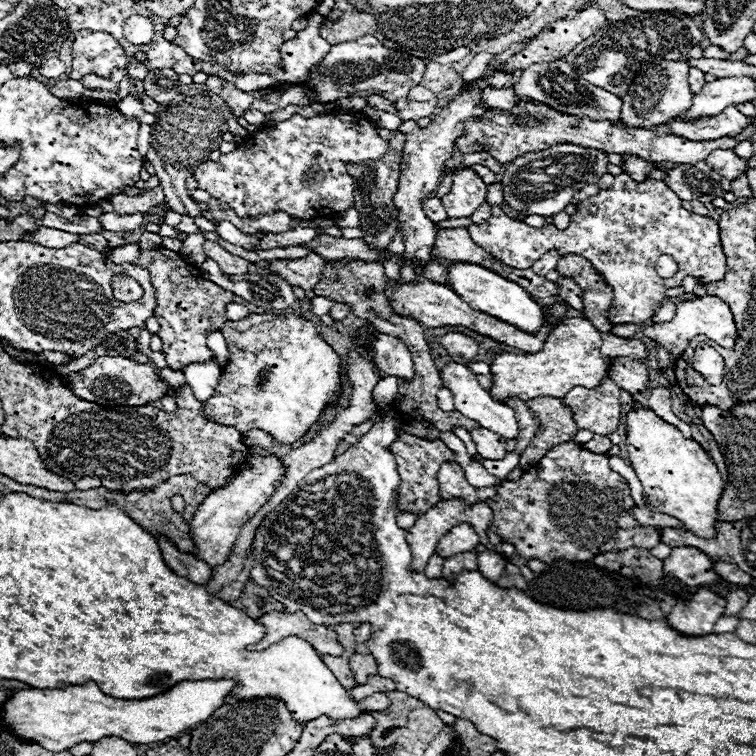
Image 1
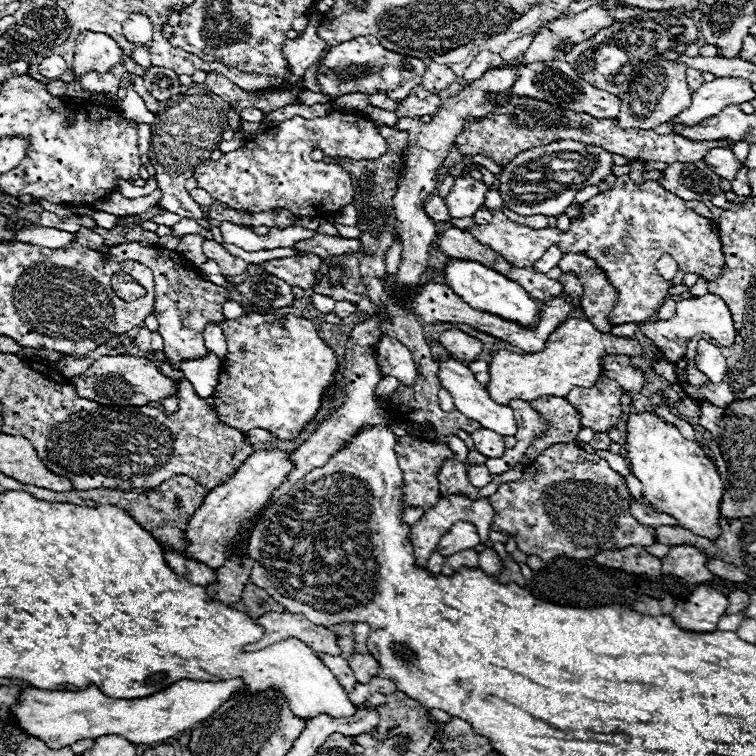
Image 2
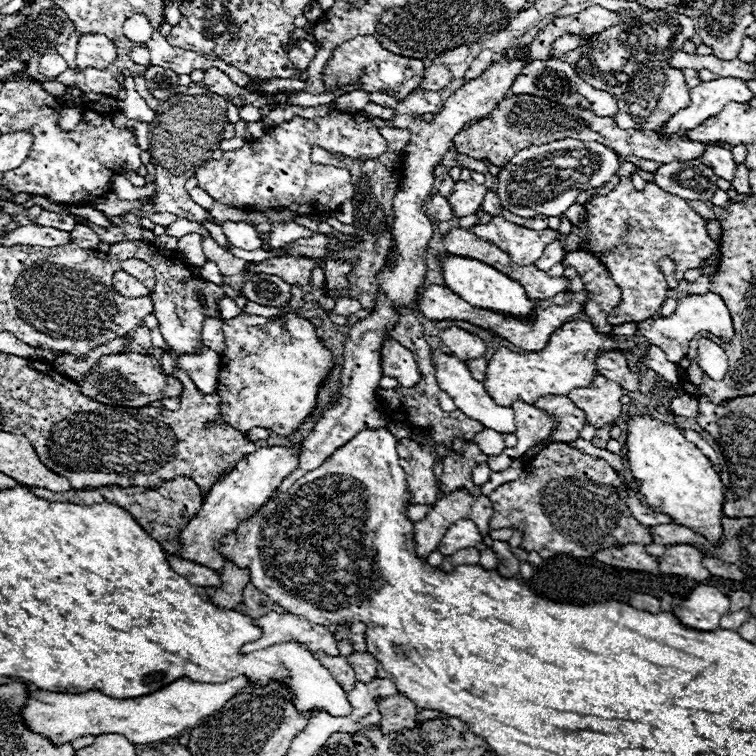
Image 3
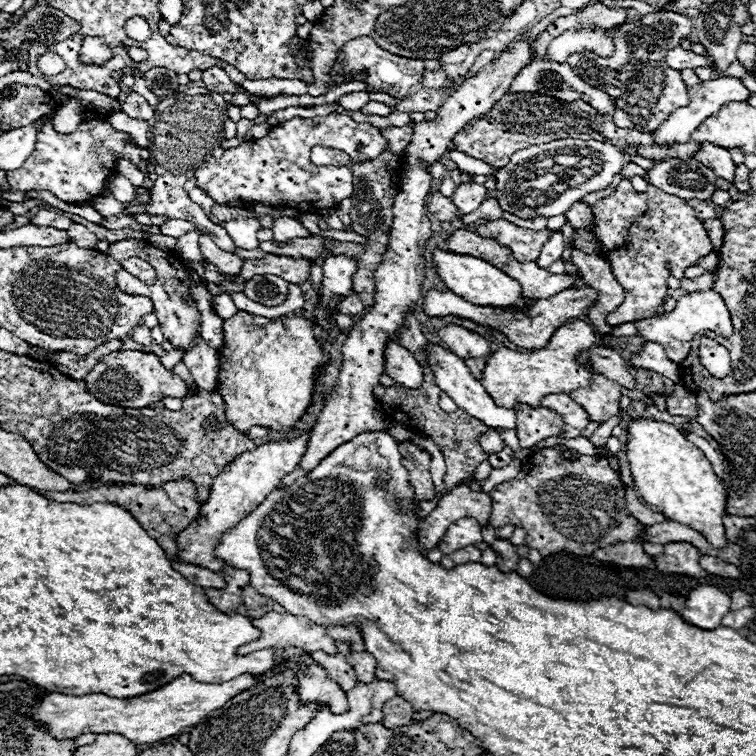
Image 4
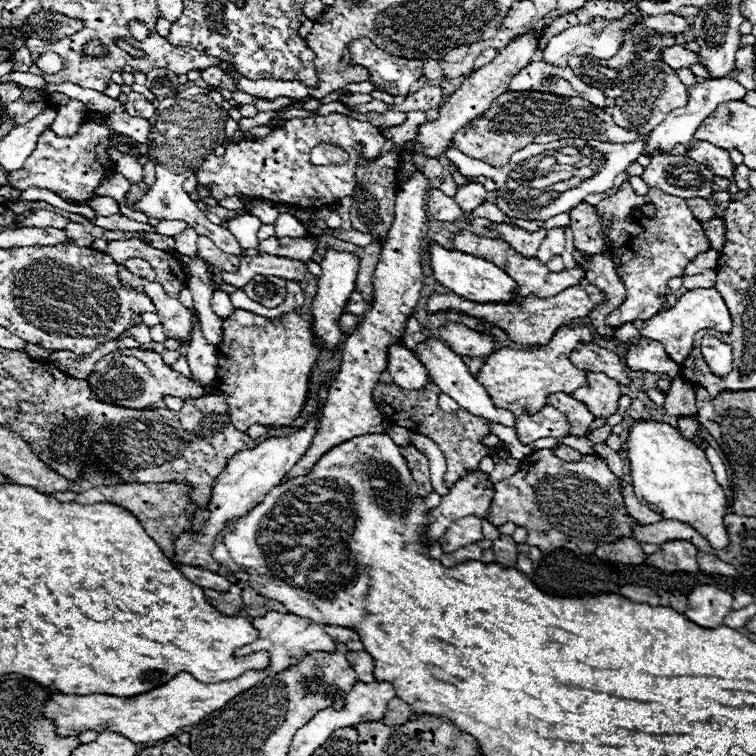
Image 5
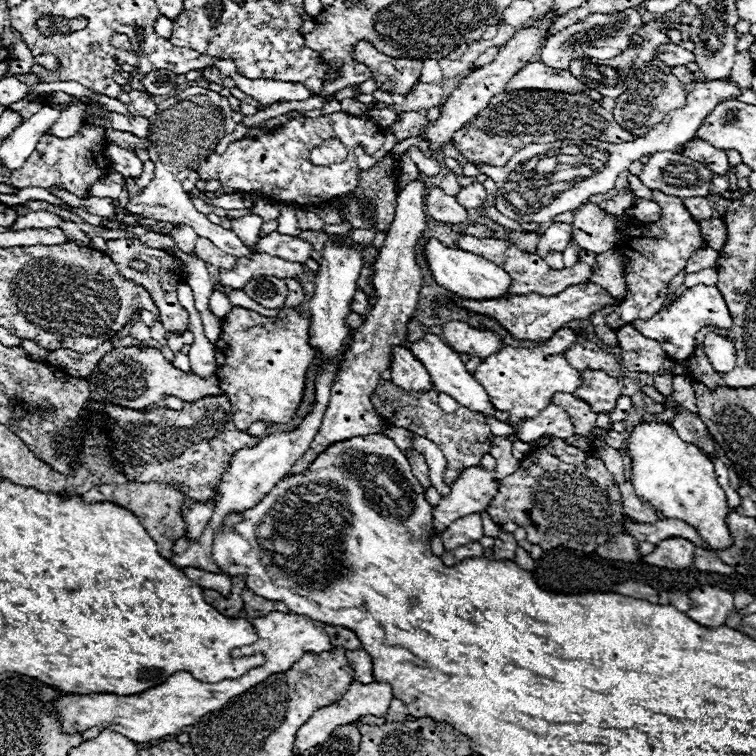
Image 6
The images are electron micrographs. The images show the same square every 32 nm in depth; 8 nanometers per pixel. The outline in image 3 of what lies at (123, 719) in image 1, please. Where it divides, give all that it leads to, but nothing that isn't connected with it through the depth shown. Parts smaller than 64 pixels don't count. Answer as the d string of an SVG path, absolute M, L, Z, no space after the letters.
M238 676L234 680L220 682L220 684L178 678L170 686L164 686L164 690L156 690L156 694L146 694L140 698L126 698L126 700L110 698L96 690L90 690L84 694L36 690L30 694L26 708L22 710L22 716L34 732L48 736L54 744L74 742L76 738L88 736L88 734L92 736L122 734L132 744L152 744L164 738L180 736L186 728L198 726L202 718L216 712L220 706L224 706L230 698L234 698L248 686L250 686L250 680L246 676Z

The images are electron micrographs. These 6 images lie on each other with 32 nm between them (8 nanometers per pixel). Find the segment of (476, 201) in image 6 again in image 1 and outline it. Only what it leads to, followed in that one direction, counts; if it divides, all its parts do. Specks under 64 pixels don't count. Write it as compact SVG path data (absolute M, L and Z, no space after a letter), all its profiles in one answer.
M466 168L454 176L454 186L450 194L442 198L442 204L450 218L466 218L472 216L474 210L486 198L486 184L474 174L474 170Z

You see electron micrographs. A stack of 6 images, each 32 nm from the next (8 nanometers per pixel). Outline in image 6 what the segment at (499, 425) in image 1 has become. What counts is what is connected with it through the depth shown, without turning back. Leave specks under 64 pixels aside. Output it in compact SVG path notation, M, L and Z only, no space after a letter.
M426 332L424 338L416 340L416 342L410 342L406 344L406 348L412 350L412 354L416 354L416 358L420 358L420 362L424 364L424 368L428 370L428 374L432 376L432 382L436 384L436 390L438 392L444 392L444 394L450 394L458 404L474 410L474 412L484 412L484 414L494 414L496 418L500 418L502 422L508 422L508 414L504 412L496 412L492 408L492 404L488 402L488 394L484 392L484 388L474 380L474 376L464 368L458 352L454 352L440 336L432 334L432 332Z

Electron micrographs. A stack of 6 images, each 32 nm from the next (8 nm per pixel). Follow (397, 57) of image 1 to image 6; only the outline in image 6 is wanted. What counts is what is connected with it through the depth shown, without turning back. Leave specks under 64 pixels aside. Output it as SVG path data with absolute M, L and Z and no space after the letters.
M360 42L354 48L354 60L366 64L378 82L380 90L392 94L408 94L420 80L422 62L408 58L388 58L380 54L372 44Z

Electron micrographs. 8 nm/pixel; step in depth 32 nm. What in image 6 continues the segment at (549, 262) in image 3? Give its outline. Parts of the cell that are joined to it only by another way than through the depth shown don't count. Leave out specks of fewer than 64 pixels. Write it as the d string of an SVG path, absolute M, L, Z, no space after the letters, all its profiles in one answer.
M556 222L542 234L538 242L538 252L544 258L550 250L564 250L570 240L572 240L572 224Z

